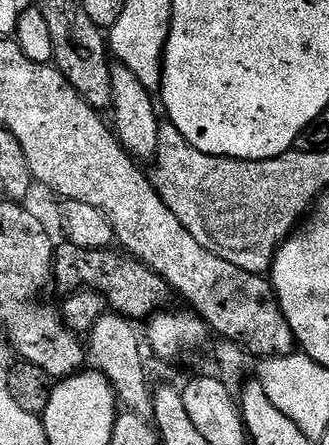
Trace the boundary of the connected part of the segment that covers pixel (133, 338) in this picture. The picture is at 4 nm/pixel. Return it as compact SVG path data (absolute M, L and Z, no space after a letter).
M118 313L103 315L101 321L97 321L97 325L93 325L93 329L89 332L89 340L91 339L89 359L100 373L111 382L118 406L123 411L131 411L137 417L151 421L155 417L153 391L150 386L147 388L147 371L143 368L145 347L141 342L140 328L138 331L135 327L138 326L132 320L124 319Z

